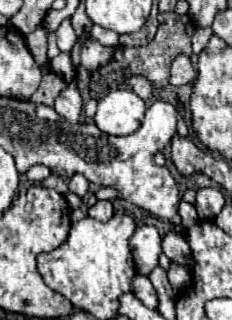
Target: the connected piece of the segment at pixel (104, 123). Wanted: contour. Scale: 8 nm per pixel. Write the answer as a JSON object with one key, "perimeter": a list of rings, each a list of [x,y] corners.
{"perimeter":[[[131,89],[111,90],[99,99],[95,123],[107,135],[131,135],[143,123],[145,101]]]}

